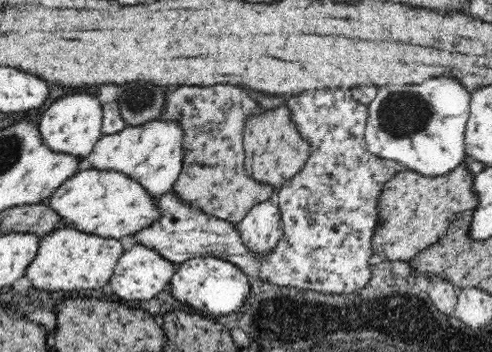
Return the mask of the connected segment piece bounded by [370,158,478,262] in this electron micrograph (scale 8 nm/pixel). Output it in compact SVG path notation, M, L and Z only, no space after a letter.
M467 158L460 163L452 172L439 176L438 178L425 178L424 175L416 171L403 170L390 180L383 188L378 198L378 222L372 232L372 251L378 256L384 256L384 260L402 260L411 261L419 252L426 250L429 246L436 244L440 237L446 234L446 230L451 224L451 220L458 213L476 208L476 194L473 192L472 174L466 171L470 159Z

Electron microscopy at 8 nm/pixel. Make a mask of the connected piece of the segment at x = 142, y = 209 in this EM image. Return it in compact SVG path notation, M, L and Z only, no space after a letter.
M88 167L74 172L47 200L45 204L56 211L61 225L100 235L102 238L119 239L130 236L160 218L155 200L132 178L116 171L102 171Z

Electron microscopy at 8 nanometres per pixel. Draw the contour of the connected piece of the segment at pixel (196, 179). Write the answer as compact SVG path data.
M220 84L208 88L180 86L170 88L166 94L166 106L158 120L178 122L183 131L182 170L172 188L177 198L203 213L234 224L254 205L274 200L276 191L268 185L254 183L243 166L246 122L266 112L252 100L248 90Z

